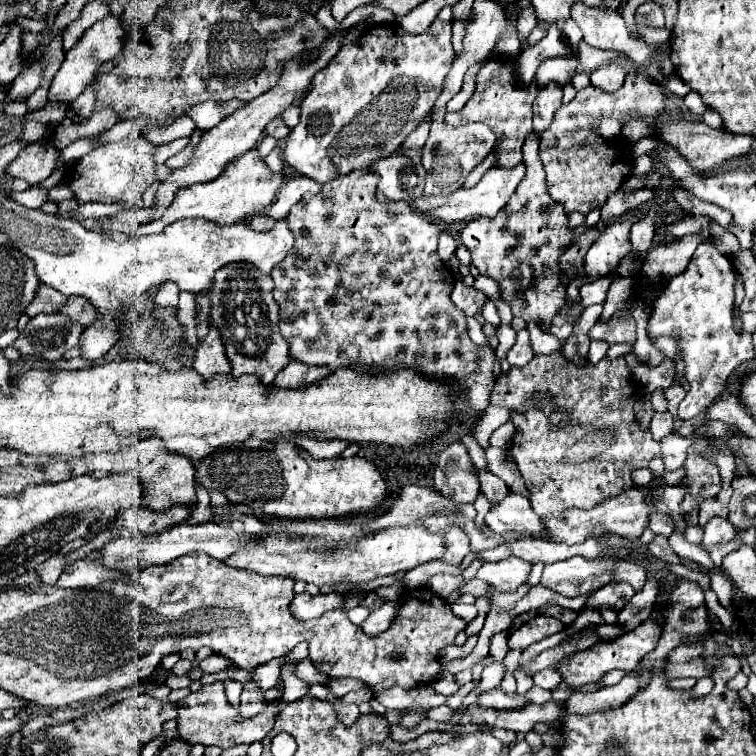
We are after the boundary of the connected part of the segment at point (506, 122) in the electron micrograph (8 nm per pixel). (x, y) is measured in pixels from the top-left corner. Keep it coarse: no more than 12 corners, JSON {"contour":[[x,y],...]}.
{"contour":[[492,56],[450,126],[488,124],[496,166],[522,162],[536,80],[522,86],[512,58]]}

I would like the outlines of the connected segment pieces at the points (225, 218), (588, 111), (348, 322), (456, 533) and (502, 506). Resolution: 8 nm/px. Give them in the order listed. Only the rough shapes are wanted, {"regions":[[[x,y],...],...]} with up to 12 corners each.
{"regions":[[[250,150],[216,180],[178,190],[156,232],[182,218],[224,226],[276,198],[282,172]],[[630,72],[588,86],[540,134],[548,194],[588,214],[632,174],[598,116],[658,116],[664,88]],[[356,170],[286,216],[290,356],[488,408],[440,228]],[[430,518],[428,528],[438,528],[446,534],[448,564],[460,564],[470,552],[470,540],[450,520]],[[508,492],[492,504],[486,522],[496,532],[512,526],[544,534],[526,496]]]}

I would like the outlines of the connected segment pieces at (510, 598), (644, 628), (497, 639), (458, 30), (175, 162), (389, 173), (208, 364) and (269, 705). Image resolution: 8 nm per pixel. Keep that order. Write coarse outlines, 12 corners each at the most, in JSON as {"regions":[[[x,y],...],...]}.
{"regions":[[[530,585],[507,593],[494,591],[490,602],[499,610],[511,612]],[[656,620],[630,636],[596,642],[560,666],[568,684],[596,682],[604,672],[632,672],[654,650]],[[508,632],[492,636],[490,654],[502,660],[508,652]],[[452,20],[452,46],[456,54],[462,50],[462,38],[468,20]],[[188,146],[180,154],[172,156],[166,166],[168,168],[184,168],[194,148]],[[408,156],[370,166],[388,200],[422,196],[426,170]],[[214,328],[200,342],[192,368],[204,380],[230,374]],[[222,682],[178,702],[178,738],[232,748],[272,730],[282,700],[254,718],[226,700]]]}

